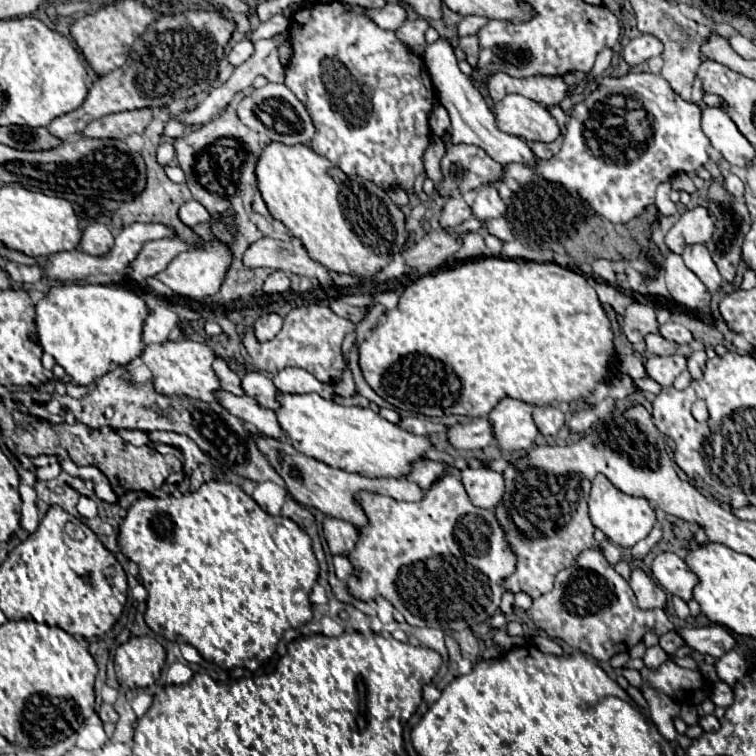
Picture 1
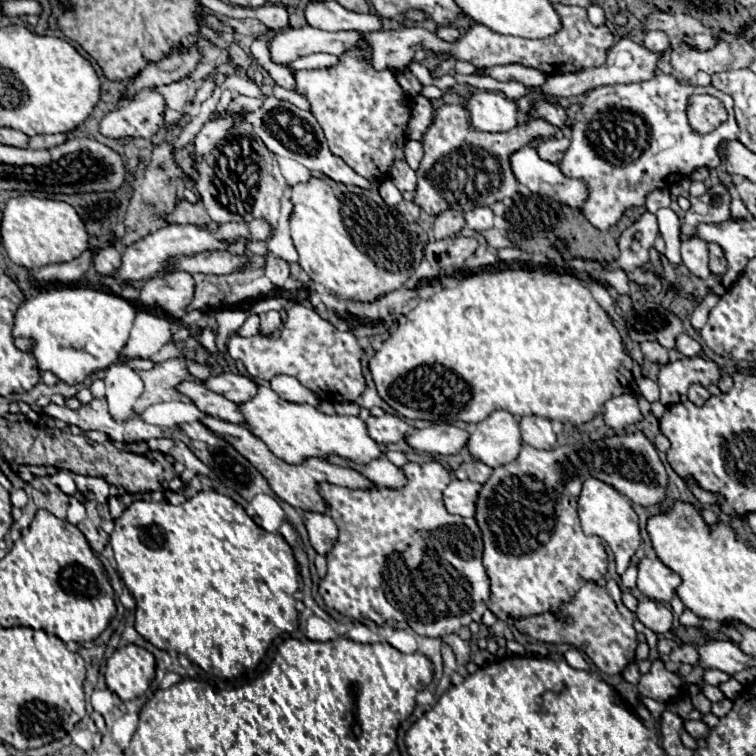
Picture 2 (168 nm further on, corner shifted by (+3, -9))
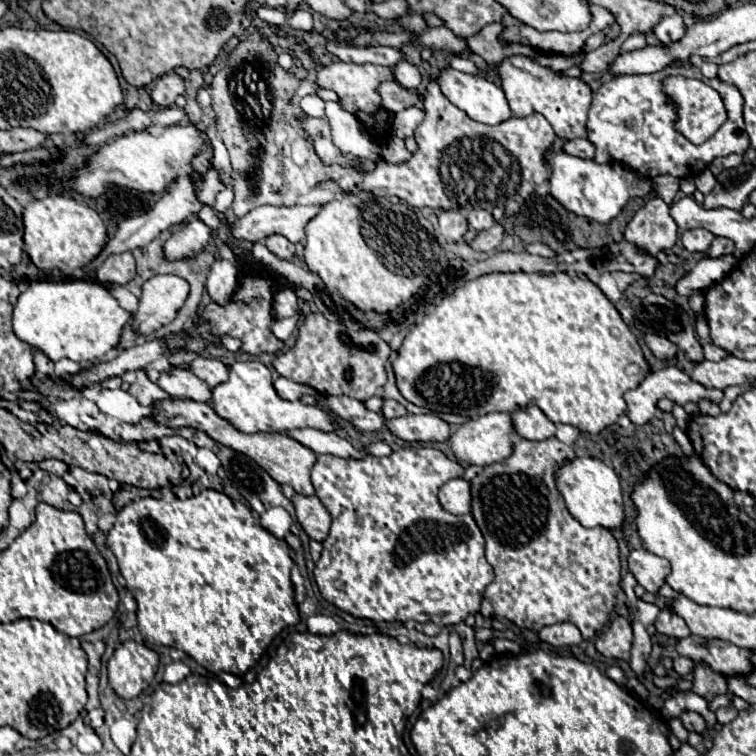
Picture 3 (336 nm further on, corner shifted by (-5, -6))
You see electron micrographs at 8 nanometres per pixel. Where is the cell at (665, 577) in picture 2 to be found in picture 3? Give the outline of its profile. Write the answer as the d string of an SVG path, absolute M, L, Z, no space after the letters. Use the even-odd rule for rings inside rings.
M646 549L632 551L628 563L632 575L648 593L658 593L670 573L670 563Z

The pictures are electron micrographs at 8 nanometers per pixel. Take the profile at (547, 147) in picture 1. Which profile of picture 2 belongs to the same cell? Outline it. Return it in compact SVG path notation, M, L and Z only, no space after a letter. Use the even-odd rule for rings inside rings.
M558 134L558 136L552 136L548 140L542 140L536 150L538 150L540 158L544 158L548 162L560 162L564 152L568 150L568 146L570 146L570 140L562 134Z

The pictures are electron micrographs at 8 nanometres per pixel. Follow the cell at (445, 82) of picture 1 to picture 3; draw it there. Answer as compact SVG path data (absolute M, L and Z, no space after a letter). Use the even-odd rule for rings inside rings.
M554 149L546 151L544 159L550 169L548 183L550 183L552 197L558 199L568 211L576 215L584 215L598 223L610 223L620 213L620 209L626 205L630 197L642 197L650 193L652 189L648 179L640 177L638 173L632 173L620 163L616 163L616 167L612 163L600 165L590 159L578 159L578 157L572 157L562 151L554 151Z

